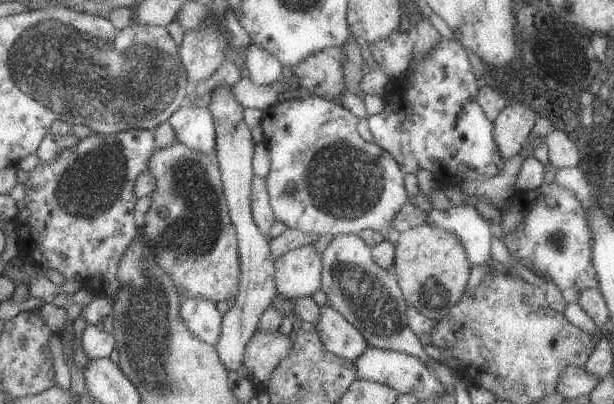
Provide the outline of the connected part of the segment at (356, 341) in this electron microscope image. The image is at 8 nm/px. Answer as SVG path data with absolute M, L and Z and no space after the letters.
M328 304L319 308L318 320L313 325L322 346L328 352L350 362L368 347L360 331Z

